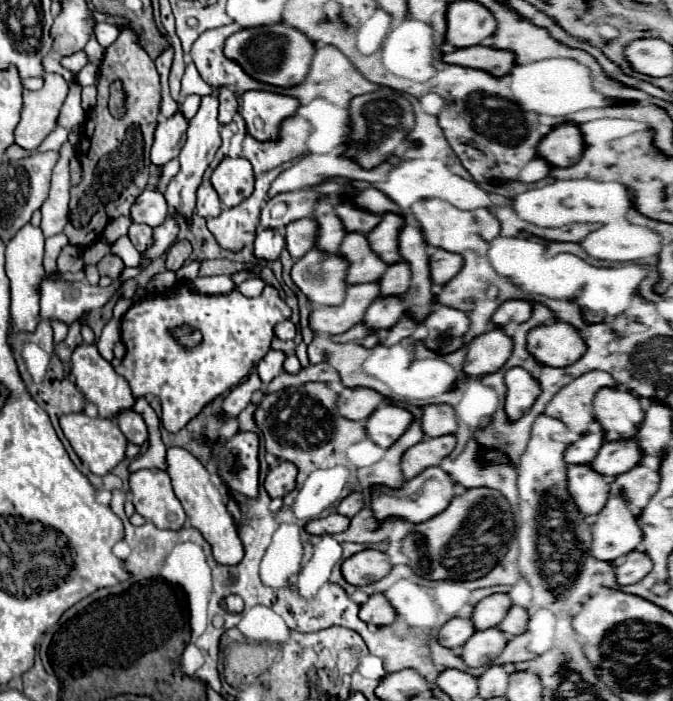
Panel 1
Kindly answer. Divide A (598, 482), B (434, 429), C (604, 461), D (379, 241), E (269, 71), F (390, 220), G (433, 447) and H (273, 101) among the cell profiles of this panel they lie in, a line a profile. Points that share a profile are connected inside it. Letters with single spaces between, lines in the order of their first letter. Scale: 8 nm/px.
A
B
C
D F
E
G
H

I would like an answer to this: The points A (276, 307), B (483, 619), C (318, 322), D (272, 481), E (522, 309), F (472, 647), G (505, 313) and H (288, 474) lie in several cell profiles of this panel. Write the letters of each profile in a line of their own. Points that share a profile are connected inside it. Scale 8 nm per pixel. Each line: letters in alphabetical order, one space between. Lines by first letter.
A
B
C
D H
E G
F

